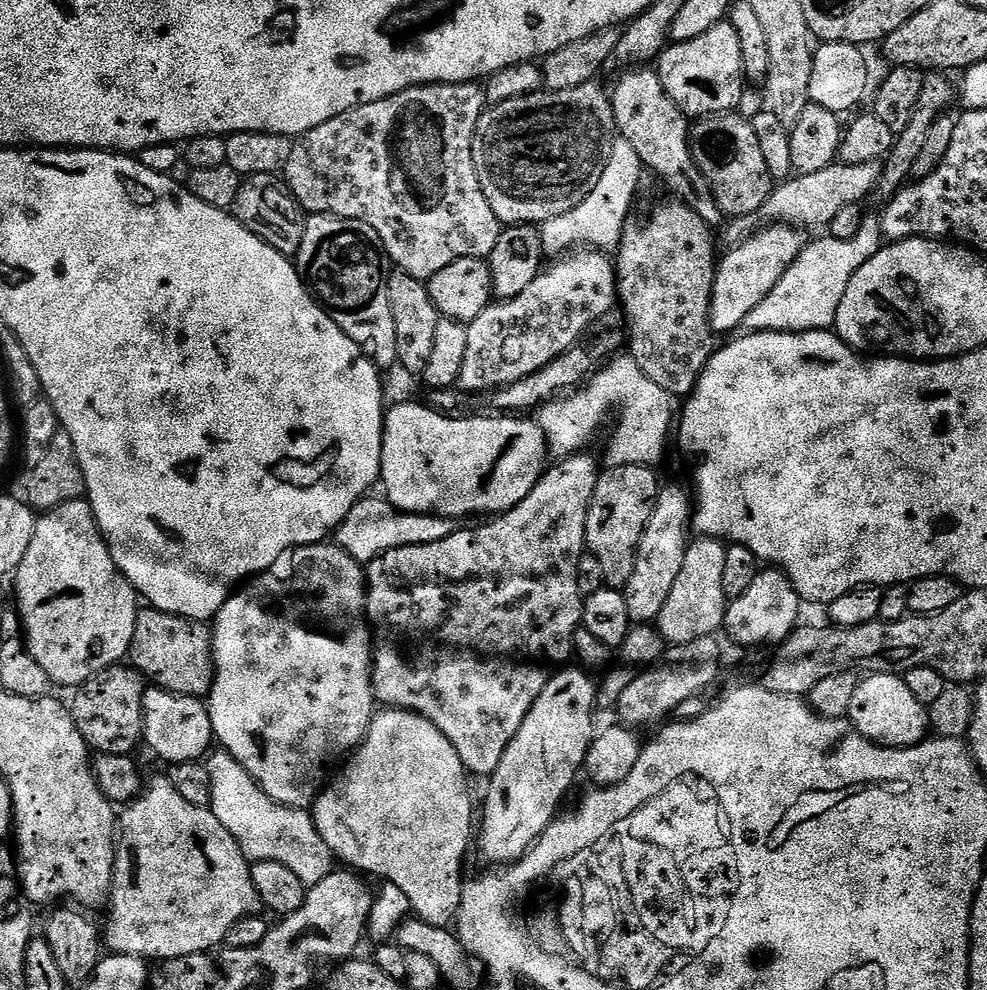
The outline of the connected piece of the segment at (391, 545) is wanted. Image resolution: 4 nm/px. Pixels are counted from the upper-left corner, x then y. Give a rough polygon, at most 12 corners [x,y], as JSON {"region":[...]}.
{"region":[[359,500],[334,533],[361,566],[390,550],[437,544],[447,516]]}

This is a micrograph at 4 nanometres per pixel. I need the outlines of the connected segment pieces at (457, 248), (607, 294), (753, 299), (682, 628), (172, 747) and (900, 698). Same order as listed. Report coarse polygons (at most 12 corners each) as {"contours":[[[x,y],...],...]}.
{"contours":[[[479,83],[421,84],[292,141],[305,213],[428,281],[502,225]],[[581,246],[468,326],[459,391],[541,372],[618,304]],[[775,222],[723,253],[712,331],[735,333],[782,282],[805,233]],[[696,538],[654,621],[665,645],[716,636],[726,544]],[[155,686],[143,743],[168,766],[214,744],[207,703]],[[865,675],[847,719],[883,748],[930,732],[903,675]]]}

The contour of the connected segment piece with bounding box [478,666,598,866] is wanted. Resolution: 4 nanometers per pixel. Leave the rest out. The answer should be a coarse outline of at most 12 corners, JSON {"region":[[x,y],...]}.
{"region":[[565,666],[494,770],[492,866],[521,860],[581,778],[597,681]]}

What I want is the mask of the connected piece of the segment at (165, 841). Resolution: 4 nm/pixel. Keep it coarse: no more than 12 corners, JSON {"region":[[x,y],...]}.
{"region":[[167,775],[119,813],[109,953],[219,949],[252,864]]}

